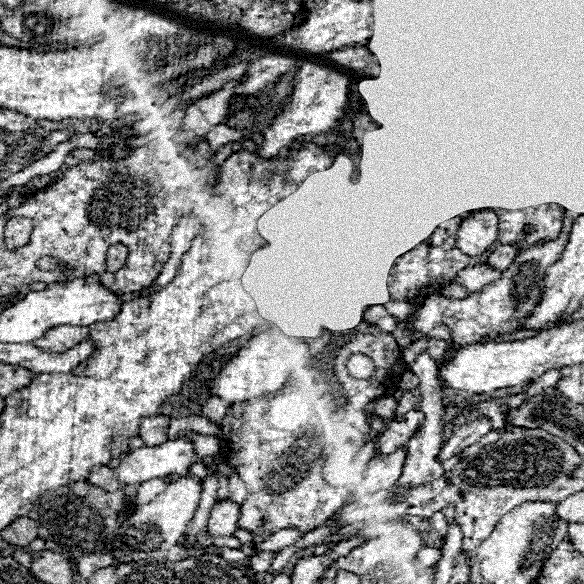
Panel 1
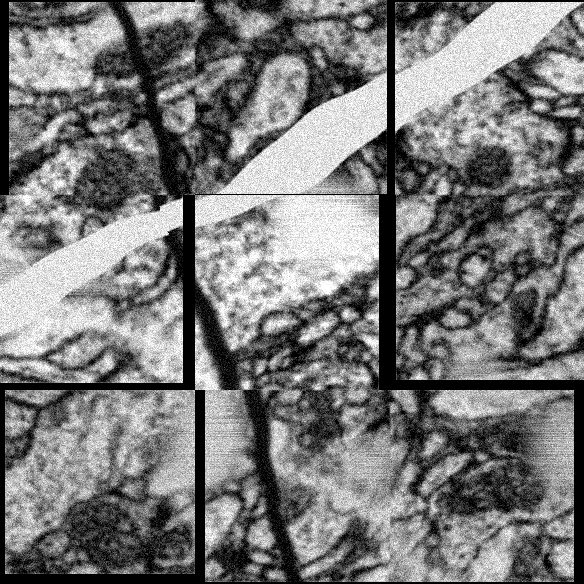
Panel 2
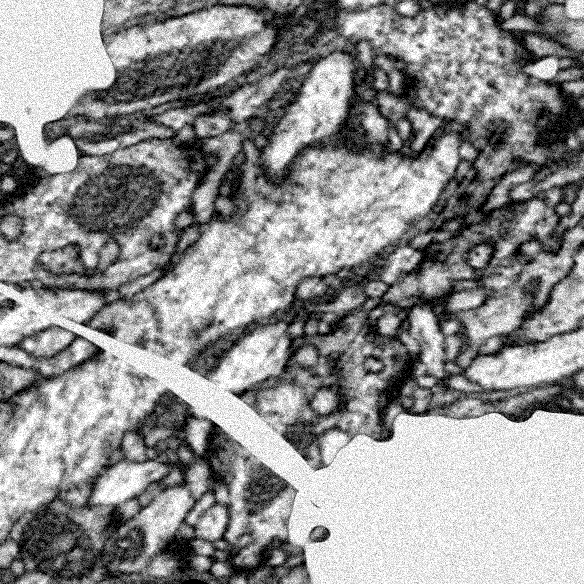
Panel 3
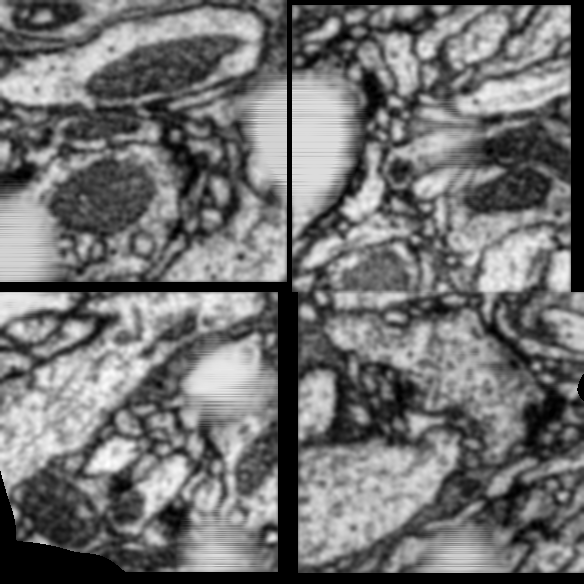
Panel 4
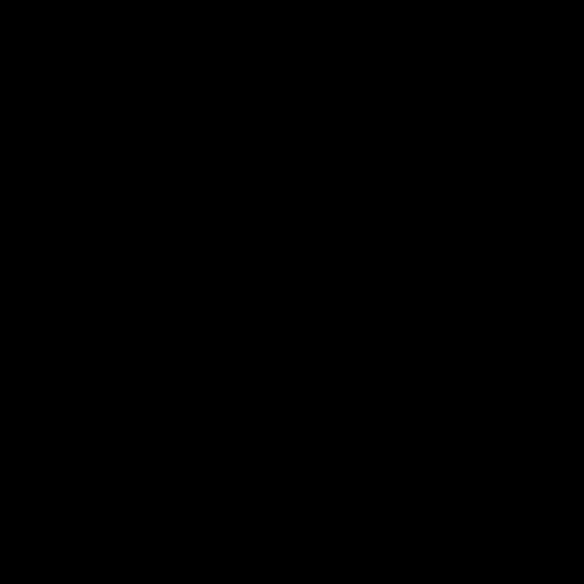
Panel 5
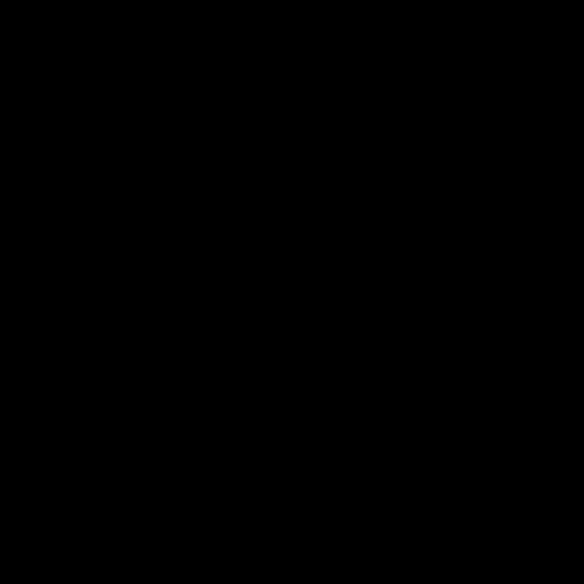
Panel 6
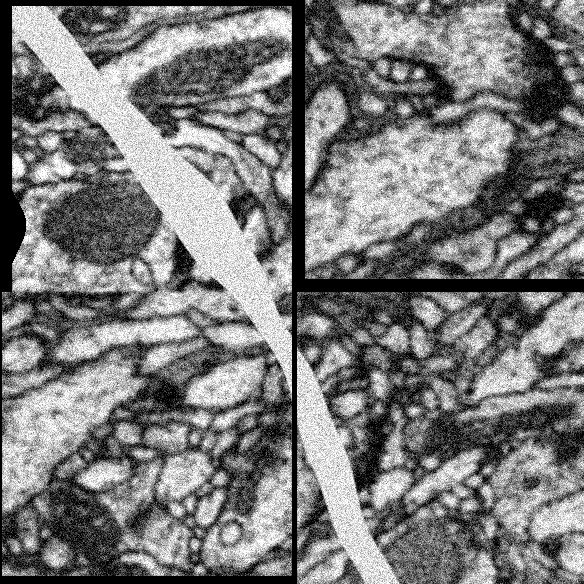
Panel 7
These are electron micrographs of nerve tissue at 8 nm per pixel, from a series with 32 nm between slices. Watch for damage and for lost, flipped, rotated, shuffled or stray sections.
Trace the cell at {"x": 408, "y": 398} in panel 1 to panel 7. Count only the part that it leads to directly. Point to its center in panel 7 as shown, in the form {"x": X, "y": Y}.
{"x": 447, "y": 395}

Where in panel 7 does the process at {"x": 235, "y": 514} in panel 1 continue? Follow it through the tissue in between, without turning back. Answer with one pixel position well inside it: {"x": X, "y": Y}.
{"x": 209, "y": 510}

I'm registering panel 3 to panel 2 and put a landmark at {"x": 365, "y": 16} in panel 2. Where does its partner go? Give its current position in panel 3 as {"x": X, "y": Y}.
{"x": 409, "y": 3}

